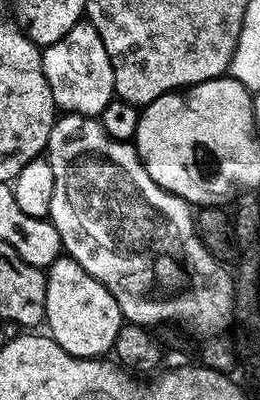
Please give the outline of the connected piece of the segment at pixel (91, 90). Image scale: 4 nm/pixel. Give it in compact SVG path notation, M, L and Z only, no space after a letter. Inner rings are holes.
M89 20L79 21L72 31L68 31L68 35L64 35L64 39L45 46L42 49L42 66L48 87L52 87L52 99L59 110L98 117L104 107L115 100L112 63L108 59L108 51L104 51L104 43L96 27L92 27Z

